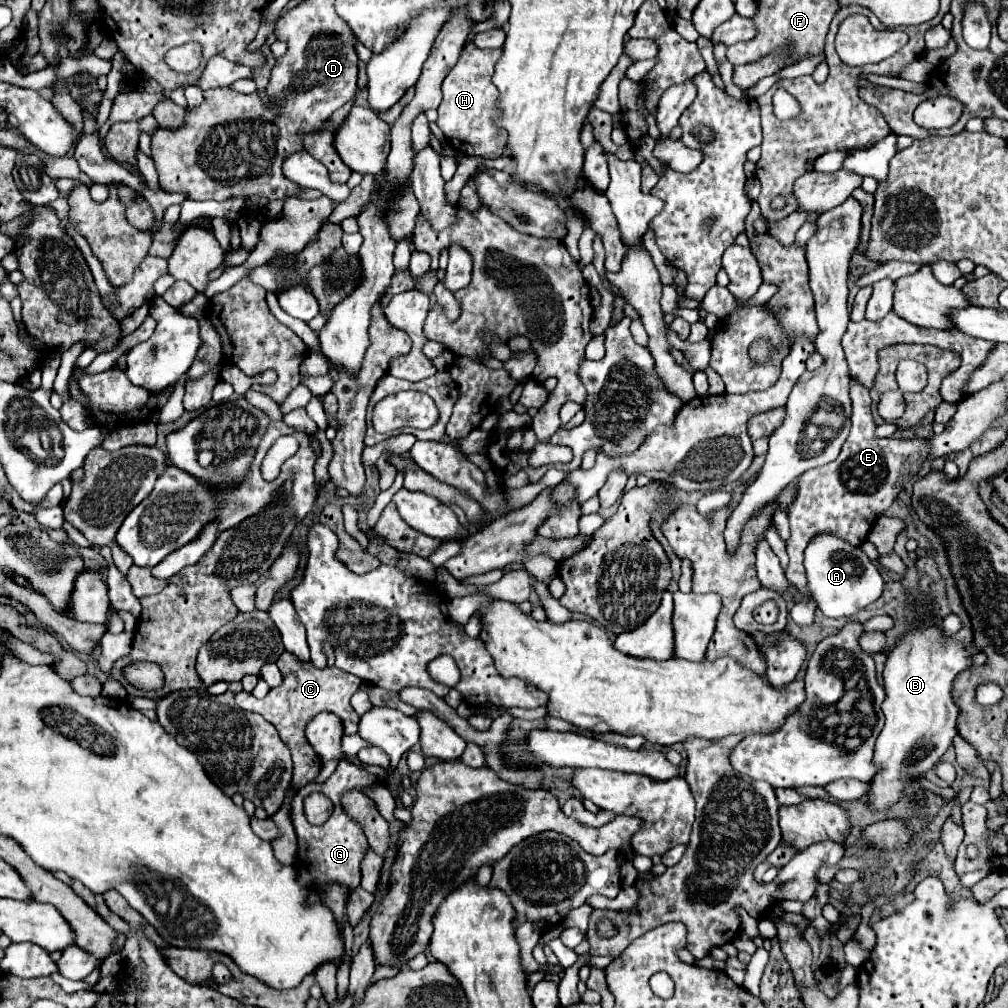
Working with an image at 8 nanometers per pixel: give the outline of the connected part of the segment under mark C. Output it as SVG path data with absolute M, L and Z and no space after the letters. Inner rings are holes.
M284 651L278 661L276 661L278 669L282 671L282 685L270 689L270 693L264 699L256 699L246 695L244 691L236 695L236 705L244 711L256 711L260 713L266 721L270 721L278 733L280 739L288 745L290 753L292 753L292 763L294 763L294 771L292 771L292 789L304 787L312 781L316 781L320 767L322 767L322 759L318 757L318 753L312 749L312 745L308 745L308 739L304 737L304 729L308 725L308 721L312 721L318 713L330 711L335 713L345 723L345 735L353 735L358 732L358 723L360 716L352 709L350 705L350 697L358 691L360 687L360 677L344 673L336 667L326 667L326 669L316 669L312 663L304 663L298 657L292 657L288 651Z

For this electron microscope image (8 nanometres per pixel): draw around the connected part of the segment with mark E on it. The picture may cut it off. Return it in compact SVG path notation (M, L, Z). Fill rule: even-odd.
M850 377L850 399L852 427L840 455L828 465L808 469L808 473L802 473L794 481L796 497L790 505L792 537L788 539L790 565L786 577L806 595L808 587L802 567L802 553L808 541L820 531L832 531L852 545L862 545L878 515L882 515L896 501L904 485L918 475L922 463L928 459L928 437L876 437L876 423L872 421L870 411L870 389L866 385L860 385L856 377Z

